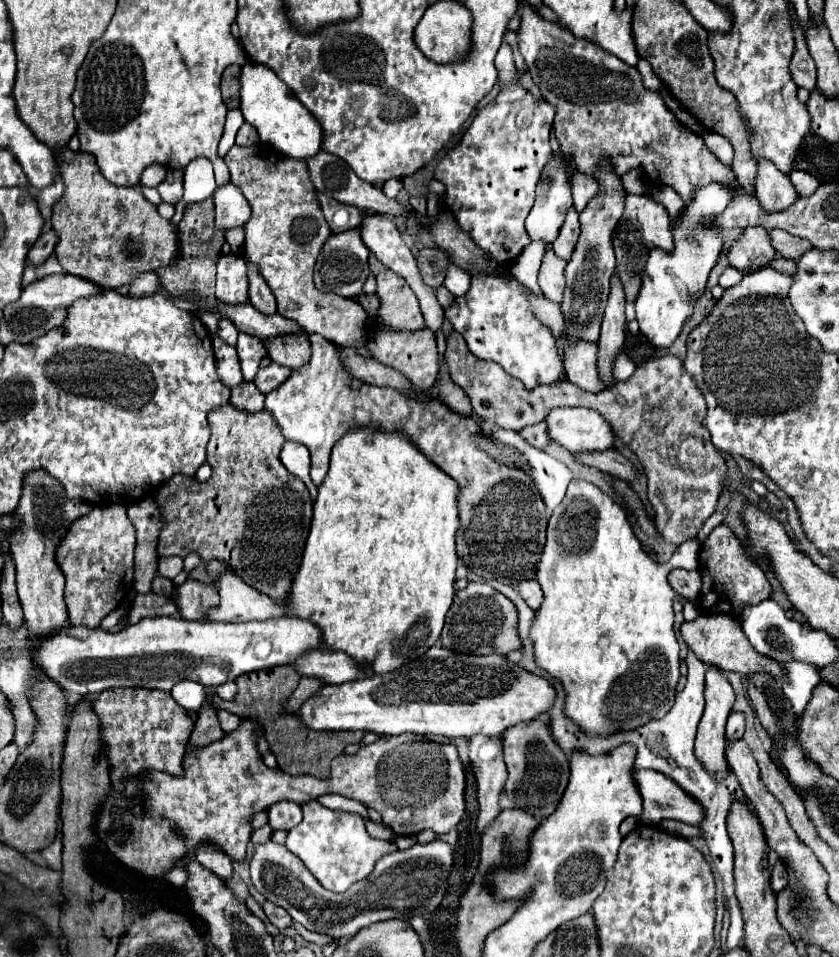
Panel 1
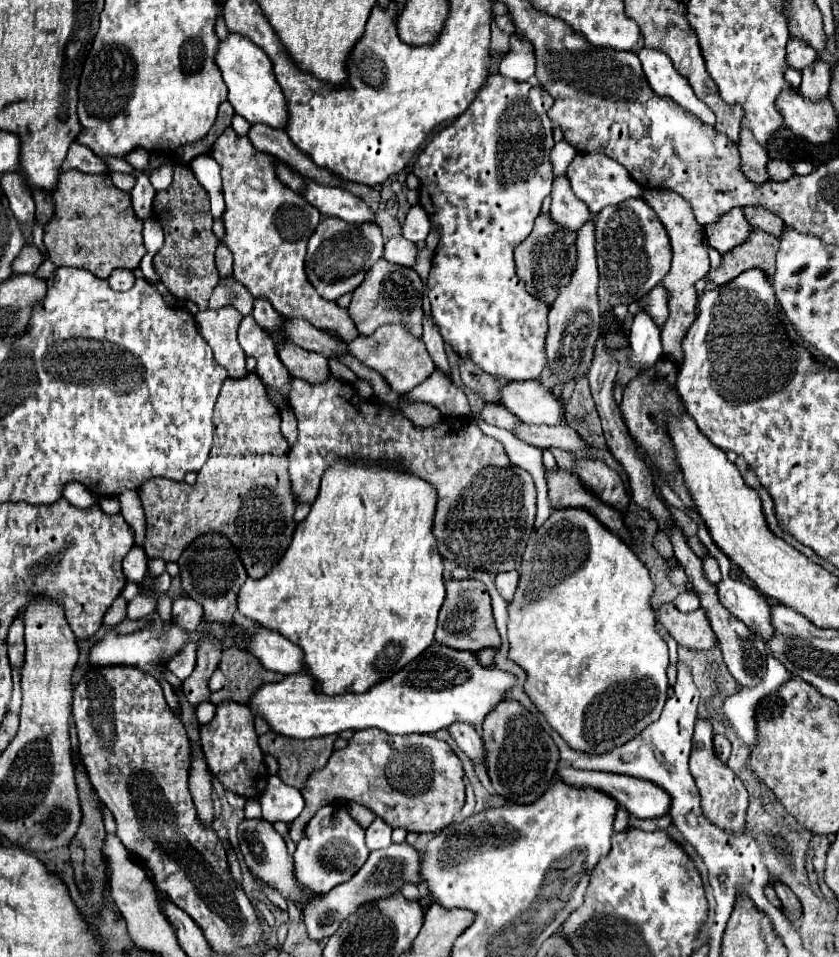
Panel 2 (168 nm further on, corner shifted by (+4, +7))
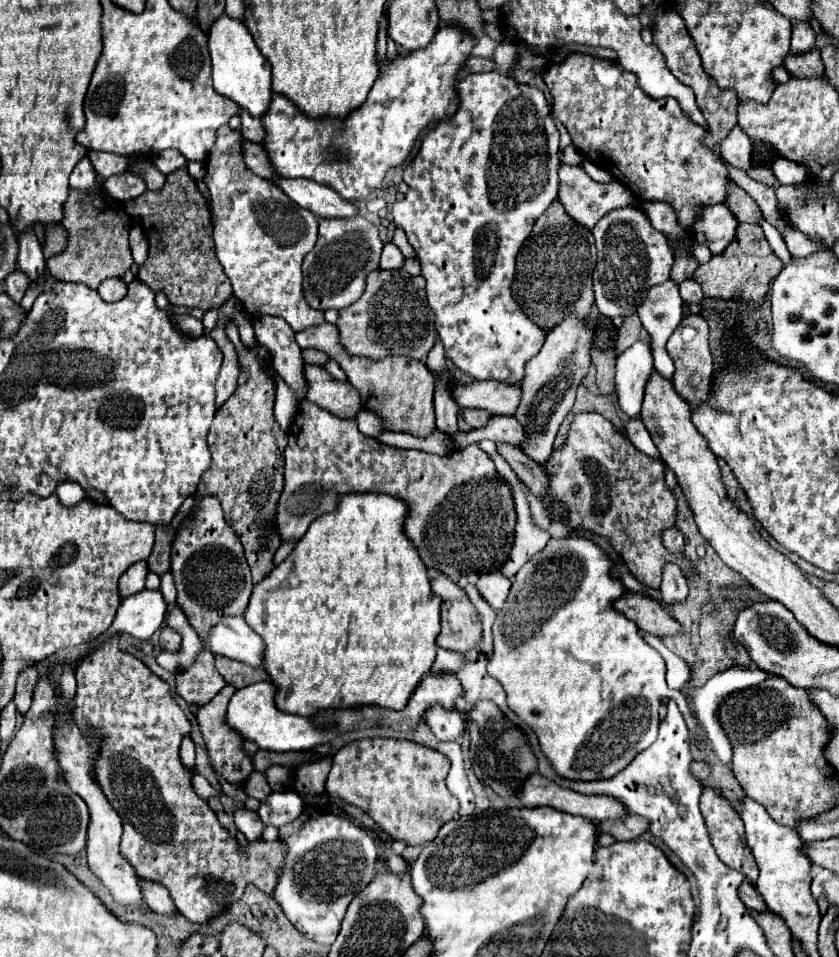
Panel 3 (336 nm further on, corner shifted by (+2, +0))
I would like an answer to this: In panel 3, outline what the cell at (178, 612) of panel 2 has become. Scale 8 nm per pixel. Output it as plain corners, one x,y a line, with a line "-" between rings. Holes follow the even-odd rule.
162,626
162,634
160,634
160,648
164,652
178,652
180,650
180,634
176,634
174,630
170,630
168,626

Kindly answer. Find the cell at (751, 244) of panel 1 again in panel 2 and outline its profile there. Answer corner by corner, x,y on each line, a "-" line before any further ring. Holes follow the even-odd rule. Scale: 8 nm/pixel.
732,209
730,213
726,213
718,223
706,225
706,239
708,245
714,247
720,255
728,253
730,249
746,243
750,239
752,227
746,221
742,209

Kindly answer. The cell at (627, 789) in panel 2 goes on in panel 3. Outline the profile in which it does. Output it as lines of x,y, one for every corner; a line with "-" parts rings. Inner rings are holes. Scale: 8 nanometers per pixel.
536,772
528,780
524,780
524,788
520,790
520,802
526,808
550,806
554,810
590,820
610,820
626,816
624,806
610,796
582,796
554,784
552,780

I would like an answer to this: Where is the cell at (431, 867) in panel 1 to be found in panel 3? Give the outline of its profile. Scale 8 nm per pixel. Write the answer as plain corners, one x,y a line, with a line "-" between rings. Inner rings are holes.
246,808
234,810
234,824
240,832
244,832
246,840
258,840
262,834
262,828
264,828
264,824
256,816
256,812
246,810

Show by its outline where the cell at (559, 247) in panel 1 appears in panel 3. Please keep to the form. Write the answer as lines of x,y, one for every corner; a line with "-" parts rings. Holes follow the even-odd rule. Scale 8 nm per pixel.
560,164
558,170
560,176
560,190
558,190
558,200
562,202
564,210
582,226
586,228
594,228
594,224
608,214
610,210
616,208
626,208
632,206
632,200
636,200
636,196
632,196
632,191
628,186
624,186
618,180
612,180
609,184
598,183
596,180
588,180
588,174
580,168
580,166
570,166
570,164

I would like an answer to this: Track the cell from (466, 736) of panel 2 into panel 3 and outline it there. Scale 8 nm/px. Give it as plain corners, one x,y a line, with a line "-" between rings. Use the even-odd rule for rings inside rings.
432,704
428,712
424,712
424,722
438,740
458,740
464,734
464,720
460,712
440,708
440,704

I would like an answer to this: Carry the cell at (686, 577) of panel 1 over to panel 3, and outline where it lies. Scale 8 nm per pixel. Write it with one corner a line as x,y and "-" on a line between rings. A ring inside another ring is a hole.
500,442
496,446
498,446
500,456
504,456
504,460
508,460
508,464
518,474
518,478
546,504
546,500
542,498
544,490
548,488
548,476
544,474
544,466
530,460
518,446
500,444

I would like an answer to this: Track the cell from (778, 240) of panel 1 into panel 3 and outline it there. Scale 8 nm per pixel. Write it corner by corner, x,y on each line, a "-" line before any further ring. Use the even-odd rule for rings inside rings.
728,180
728,196
726,196
726,206
732,210
732,214
738,218
738,222
750,222
750,224
758,224
762,218
762,212
758,208
758,204
736,184
732,184
732,180

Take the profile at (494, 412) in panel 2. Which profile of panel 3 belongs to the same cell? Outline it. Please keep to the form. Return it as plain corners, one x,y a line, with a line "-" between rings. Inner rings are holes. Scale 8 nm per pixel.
472,408
462,410
462,416
464,416
464,420
466,420
466,424
470,428
482,428
488,422
488,418
490,418
488,412
484,412
484,410
472,410

